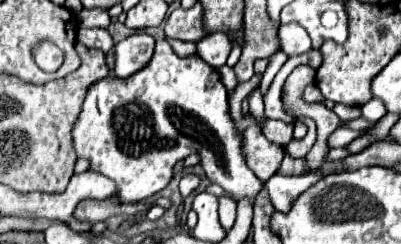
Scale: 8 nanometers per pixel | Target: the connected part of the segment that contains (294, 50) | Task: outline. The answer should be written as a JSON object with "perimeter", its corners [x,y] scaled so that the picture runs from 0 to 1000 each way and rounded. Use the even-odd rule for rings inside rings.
{"perimeter":[[[743,94],[703,102],[693,119],[693,176],[698,176],[698,209],[708,209],[718,234],[753,225],[753,217],[778,201],[763,119],[753,102],[743,102]]]}

